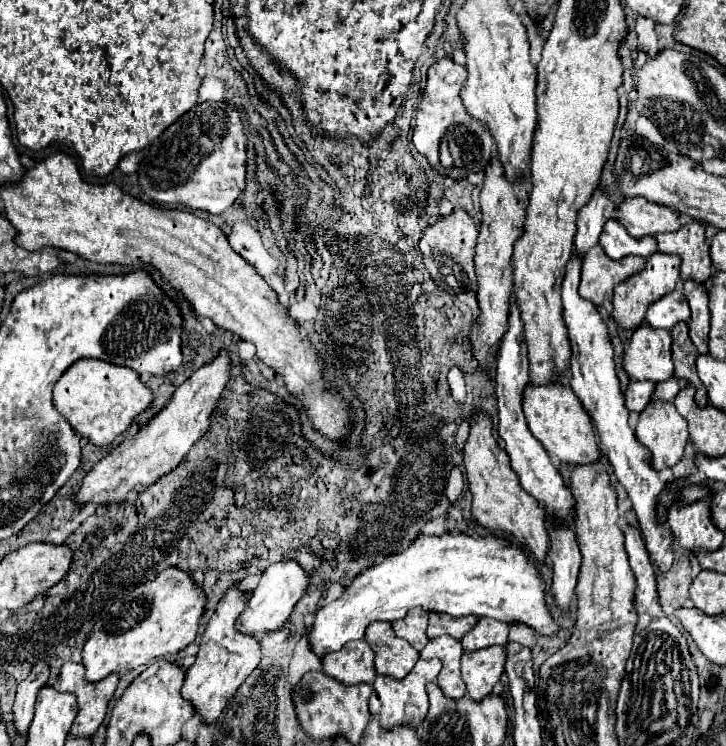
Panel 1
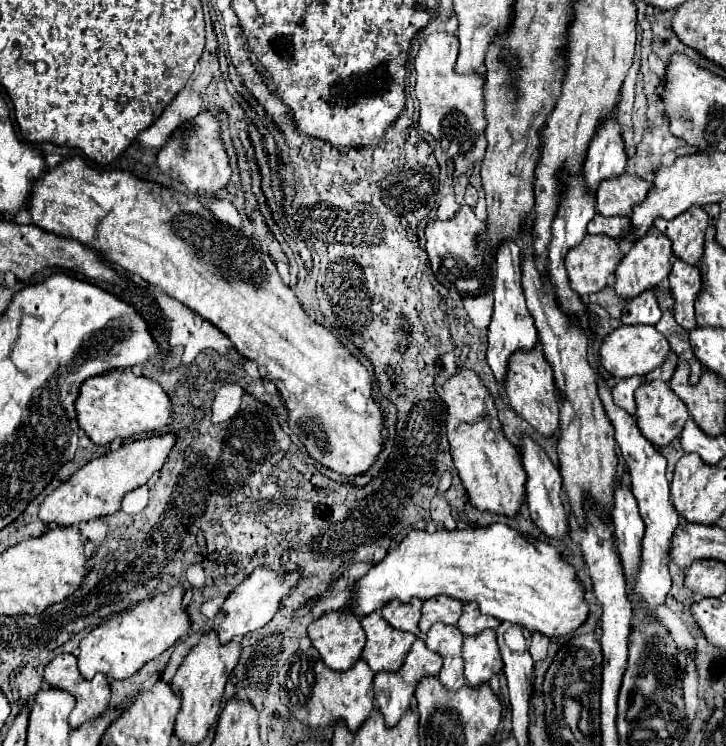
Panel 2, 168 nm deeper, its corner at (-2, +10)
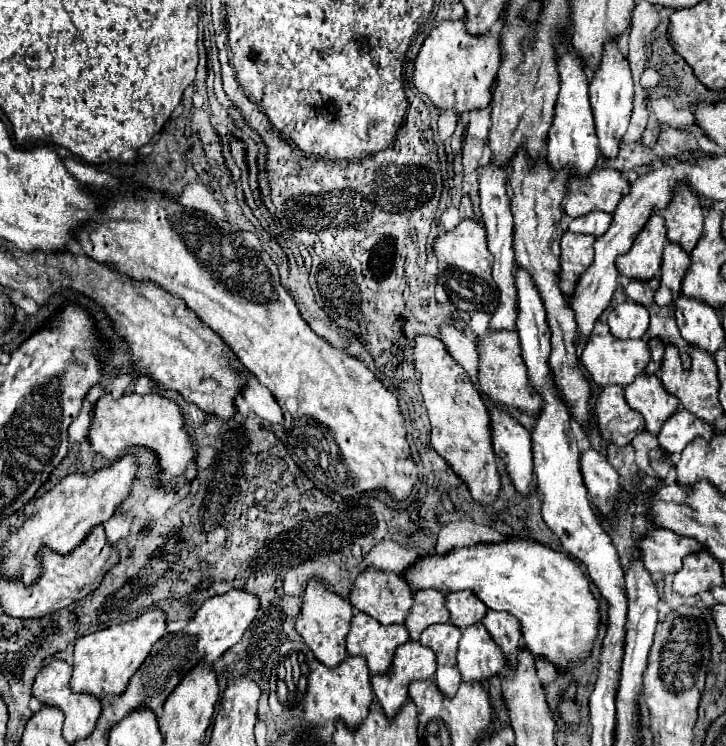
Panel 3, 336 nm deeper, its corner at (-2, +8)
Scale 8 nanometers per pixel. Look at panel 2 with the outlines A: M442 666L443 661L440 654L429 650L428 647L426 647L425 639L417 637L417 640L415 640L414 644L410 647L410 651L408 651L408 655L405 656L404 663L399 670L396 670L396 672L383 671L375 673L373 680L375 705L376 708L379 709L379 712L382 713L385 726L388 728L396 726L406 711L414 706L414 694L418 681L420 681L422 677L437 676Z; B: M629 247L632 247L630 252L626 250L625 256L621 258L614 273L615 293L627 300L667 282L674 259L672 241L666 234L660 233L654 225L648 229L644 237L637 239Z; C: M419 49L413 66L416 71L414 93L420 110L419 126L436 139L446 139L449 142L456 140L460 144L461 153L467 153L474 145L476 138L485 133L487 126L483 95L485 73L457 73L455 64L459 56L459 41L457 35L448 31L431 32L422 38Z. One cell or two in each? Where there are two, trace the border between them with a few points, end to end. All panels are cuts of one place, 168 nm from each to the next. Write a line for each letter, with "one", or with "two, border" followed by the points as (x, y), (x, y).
A: one
B: one
C: one

